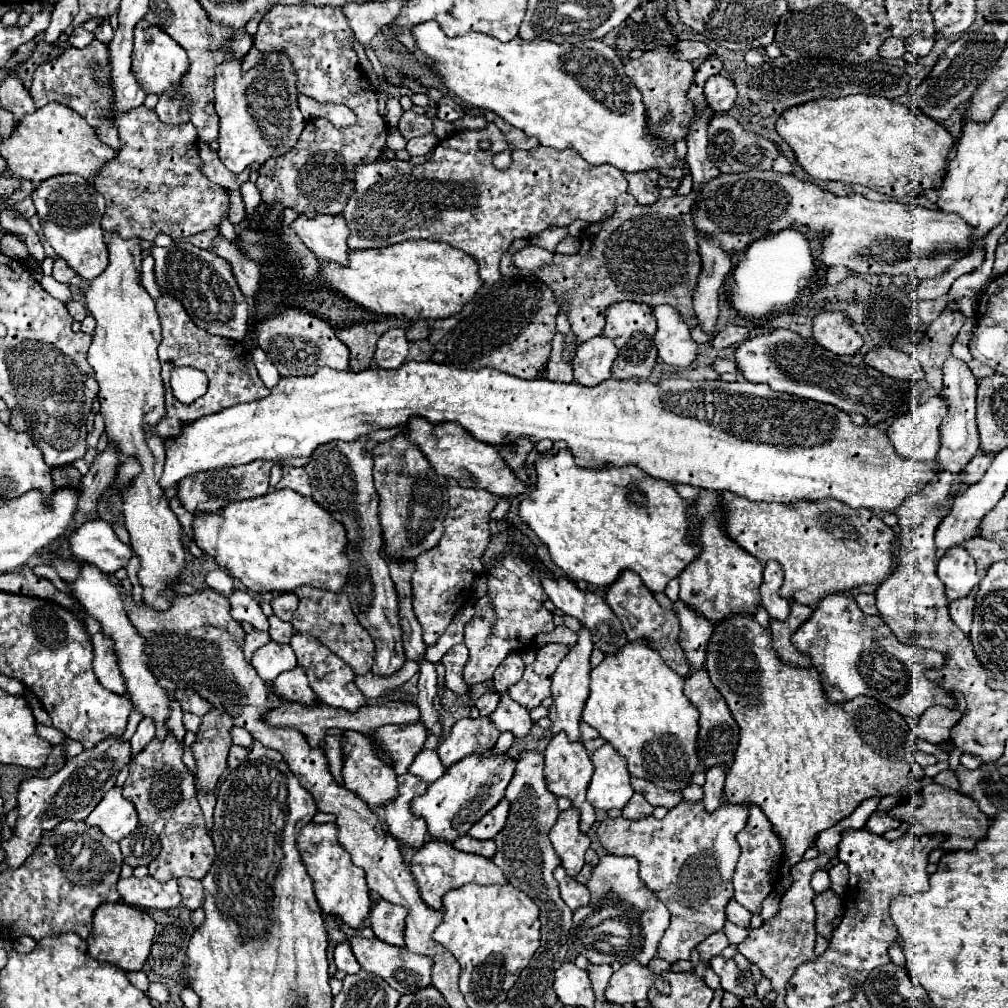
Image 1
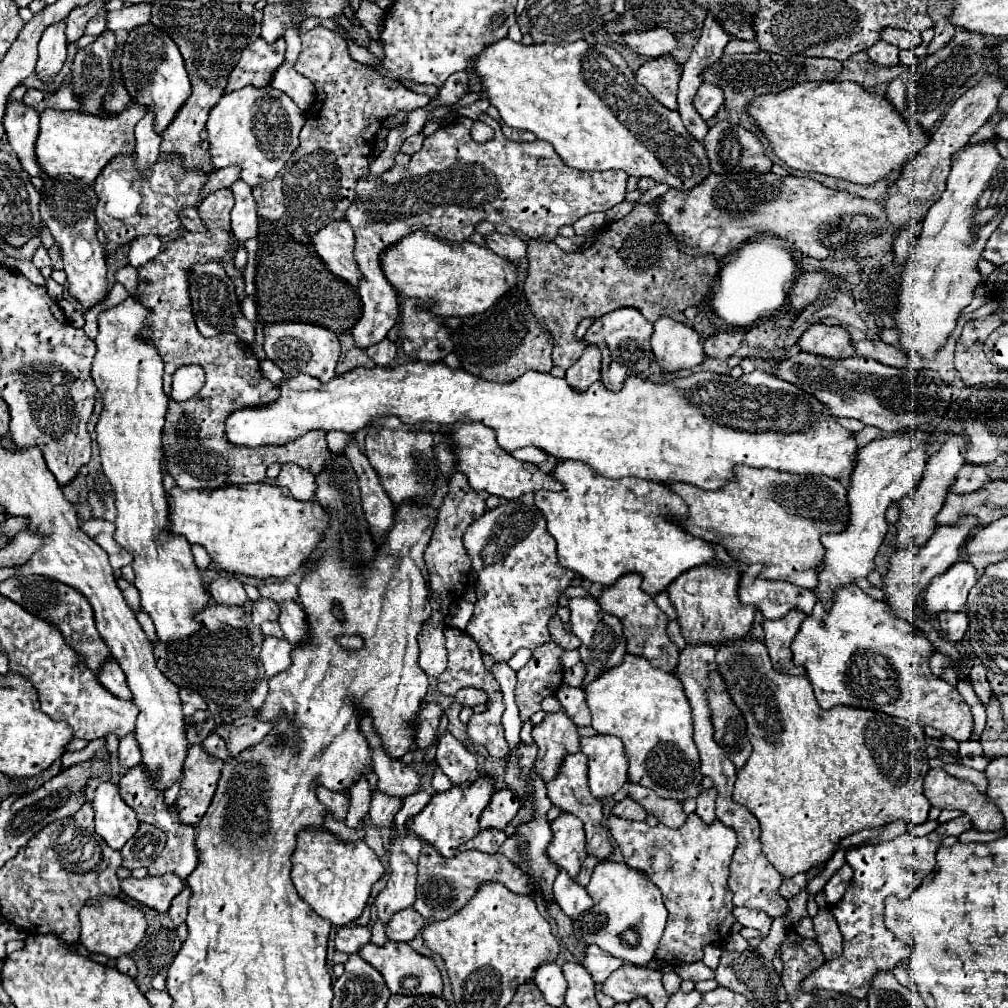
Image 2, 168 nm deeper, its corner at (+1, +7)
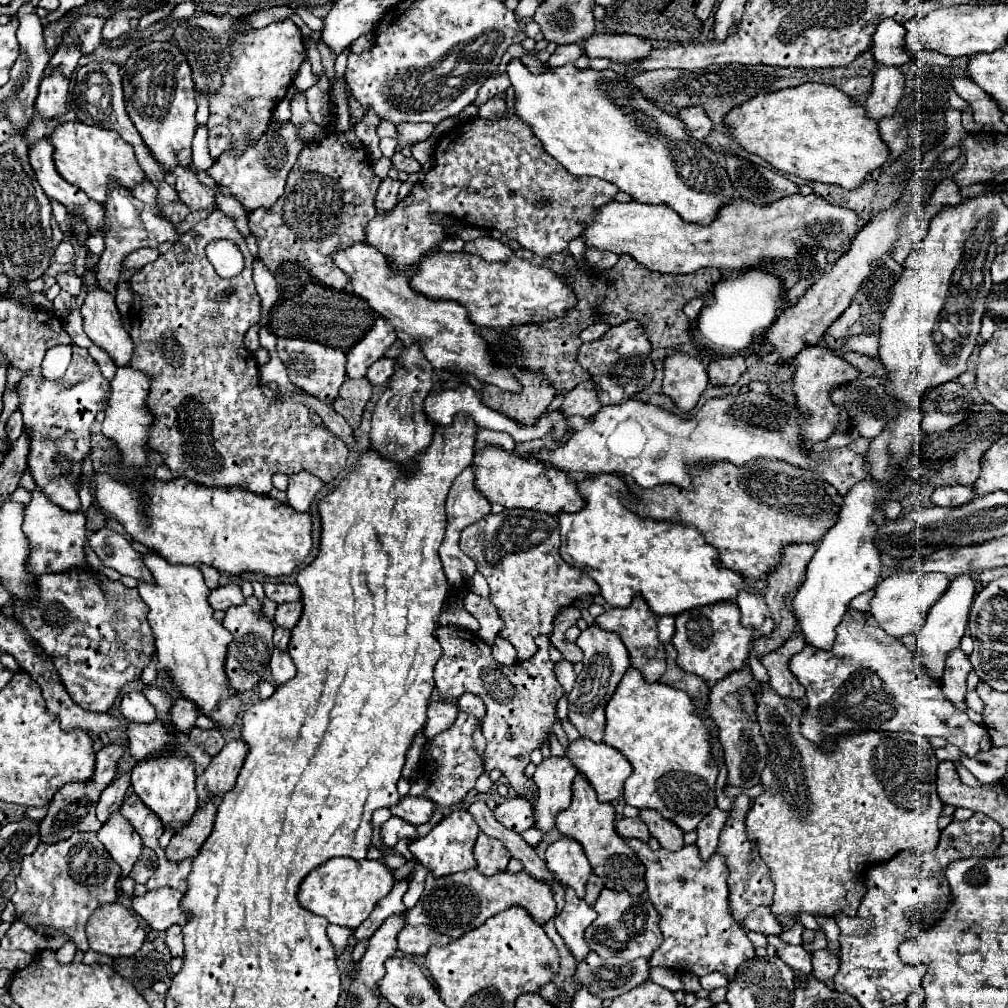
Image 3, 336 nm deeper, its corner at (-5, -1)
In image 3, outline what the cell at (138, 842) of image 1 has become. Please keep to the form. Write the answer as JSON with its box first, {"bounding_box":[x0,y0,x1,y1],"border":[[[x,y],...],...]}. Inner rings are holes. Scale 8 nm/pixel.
{"bounding_box":[129,847,157,883],"border":[[[143,847],[143,853],[137,859],[137,863],[133,865],[129,877],[133,881],[137,881],[137,883],[145,883],[155,873],[155,869],[157,869],[157,855],[155,855],[155,851]]]}

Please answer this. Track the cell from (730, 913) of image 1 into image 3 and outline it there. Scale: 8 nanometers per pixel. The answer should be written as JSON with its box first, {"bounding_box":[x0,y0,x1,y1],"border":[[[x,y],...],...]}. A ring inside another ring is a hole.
{"bounding_box":[741,907,783,935],"border":[[[759,907],[759,909],[751,911],[751,915],[747,915],[741,925],[747,931],[757,931],[763,935],[781,935],[783,933],[781,923],[777,921],[775,915],[771,915],[771,911],[767,907]]]}

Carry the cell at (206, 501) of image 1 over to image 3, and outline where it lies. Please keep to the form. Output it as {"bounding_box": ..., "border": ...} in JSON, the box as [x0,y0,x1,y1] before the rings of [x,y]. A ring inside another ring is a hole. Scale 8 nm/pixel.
{"bounding_box":[129,209,347,493],"border":[[[215,209],[207,219],[183,233],[167,253],[161,253],[157,261],[135,271],[131,277],[133,305],[129,311],[129,335],[135,343],[131,367],[149,371],[155,379],[149,393],[149,407],[157,417],[155,431],[151,433],[151,449],[161,453],[173,477],[185,477],[191,483],[207,487],[241,487],[253,493],[269,493],[273,489],[273,473],[293,475],[299,471],[309,471],[323,483],[331,483],[345,469],[347,445],[327,427],[313,425],[303,403],[295,399],[267,399],[259,387],[255,355],[243,345],[243,331],[261,321],[259,295],[251,277],[253,261],[255,257],[235,227],[235,219]],[[219,237],[231,239],[245,255],[245,269],[237,277],[219,277],[205,255],[205,245]],[[225,289],[233,289],[233,295],[225,297],[223,303],[219,297]]]}

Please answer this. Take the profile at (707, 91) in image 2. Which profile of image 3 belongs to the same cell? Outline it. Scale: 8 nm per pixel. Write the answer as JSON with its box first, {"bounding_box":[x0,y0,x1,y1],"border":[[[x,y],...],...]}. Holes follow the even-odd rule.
{"bounding_box":[677,107,713,139],"border":[[[703,107],[681,109],[677,117],[687,125],[687,129],[691,131],[691,137],[695,137],[695,139],[705,139],[711,131],[711,125],[713,125]]]}

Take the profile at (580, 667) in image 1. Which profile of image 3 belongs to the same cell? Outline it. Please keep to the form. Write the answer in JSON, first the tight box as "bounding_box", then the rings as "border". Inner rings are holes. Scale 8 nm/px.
{"bounding_box":[533,755,577,831],"border":[[[567,755],[545,757],[535,773],[533,781],[539,789],[539,799],[535,805],[535,827],[541,831],[551,831],[555,827],[555,815],[571,803],[571,783],[577,775],[575,765]]]}

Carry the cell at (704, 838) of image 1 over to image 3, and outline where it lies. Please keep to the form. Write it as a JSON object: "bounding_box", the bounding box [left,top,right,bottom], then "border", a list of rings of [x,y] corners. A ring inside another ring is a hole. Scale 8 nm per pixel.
{"bounding_box":[625,839,753,977],"border":[[[625,839],[625,843],[645,865],[647,897],[661,913],[663,943],[649,959],[653,967],[687,971],[697,977],[719,971],[729,977],[747,957],[753,957],[753,945],[747,939],[745,929],[731,919],[727,863],[723,861],[723,855],[713,853],[703,861],[695,843],[685,845],[679,851],[667,851],[663,847],[653,851],[641,839]]]}

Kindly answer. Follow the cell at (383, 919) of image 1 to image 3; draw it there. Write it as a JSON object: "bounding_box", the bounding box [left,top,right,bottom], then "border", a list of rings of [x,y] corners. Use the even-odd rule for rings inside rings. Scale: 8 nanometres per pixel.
{"bounding_box":[397,925,449,955],"border":[[[409,925],[399,931],[397,941],[399,941],[399,949],[405,955],[425,955],[431,945],[437,945],[437,947],[447,945],[449,937],[441,935],[439,931],[435,931],[427,925],[419,925],[419,927]]]}

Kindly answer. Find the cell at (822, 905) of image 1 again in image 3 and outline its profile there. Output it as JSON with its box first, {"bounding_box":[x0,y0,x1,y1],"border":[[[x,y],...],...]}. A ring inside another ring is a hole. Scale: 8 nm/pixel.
{"bounding_box":[813,949,839,987],"border":[[[819,949],[813,953],[813,975],[819,977],[827,987],[833,987],[833,977],[839,971],[839,955],[831,949]]]}

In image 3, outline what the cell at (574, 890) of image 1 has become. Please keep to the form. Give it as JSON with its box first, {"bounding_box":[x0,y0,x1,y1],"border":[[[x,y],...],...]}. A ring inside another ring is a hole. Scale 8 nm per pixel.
{"bounding_box":[555,887,597,961],"border":[[[567,887],[565,889],[565,907],[555,917],[555,927],[577,961],[583,961],[589,955],[589,945],[587,945],[583,933],[593,923],[595,917],[597,917],[595,909],[591,905],[587,905],[583,899],[579,899],[575,895],[575,891],[571,891],[571,887]]]}

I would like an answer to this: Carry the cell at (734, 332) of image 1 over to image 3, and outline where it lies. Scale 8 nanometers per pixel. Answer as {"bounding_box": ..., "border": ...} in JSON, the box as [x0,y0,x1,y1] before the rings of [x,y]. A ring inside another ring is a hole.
{"bounding_box":[707,355,745,385],"border":[[[741,355],[717,357],[707,367],[709,381],[713,385],[735,385],[743,371],[745,371],[745,357],[741,357]]]}

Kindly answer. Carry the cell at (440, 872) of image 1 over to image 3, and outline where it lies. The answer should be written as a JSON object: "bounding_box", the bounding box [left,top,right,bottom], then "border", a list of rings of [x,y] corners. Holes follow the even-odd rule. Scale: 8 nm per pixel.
{"bounding_box":[407,869,555,939],"border":[[[467,869],[467,871],[445,875],[445,877],[435,877],[429,873],[425,879],[425,891],[419,903],[407,911],[407,925],[429,925],[435,931],[441,931],[443,935],[447,935],[449,939],[457,939],[473,931],[475,927],[479,927],[491,915],[511,905],[519,905],[527,909],[531,917],[541,925],[555,915],[555,899],[551,889],[545,883],[531,877],[527,871],[519,871],[519,873],[497,871],[491,877],[481,875],[475,869]]]}

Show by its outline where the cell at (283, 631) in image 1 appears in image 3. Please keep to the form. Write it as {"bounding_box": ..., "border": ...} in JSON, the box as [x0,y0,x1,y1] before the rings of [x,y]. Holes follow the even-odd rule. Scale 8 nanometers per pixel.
{"bounding_box":[273,627,291,651],"border":[[[275,627],[275,635],[273,635],[273,643],[275,643],[275,647],[279,647],[281,651],[287,649],[287,645],[289,645],[289,637],[291,637],[291,631],[287,631],[287,629],[283,629],[283,627]]]}

